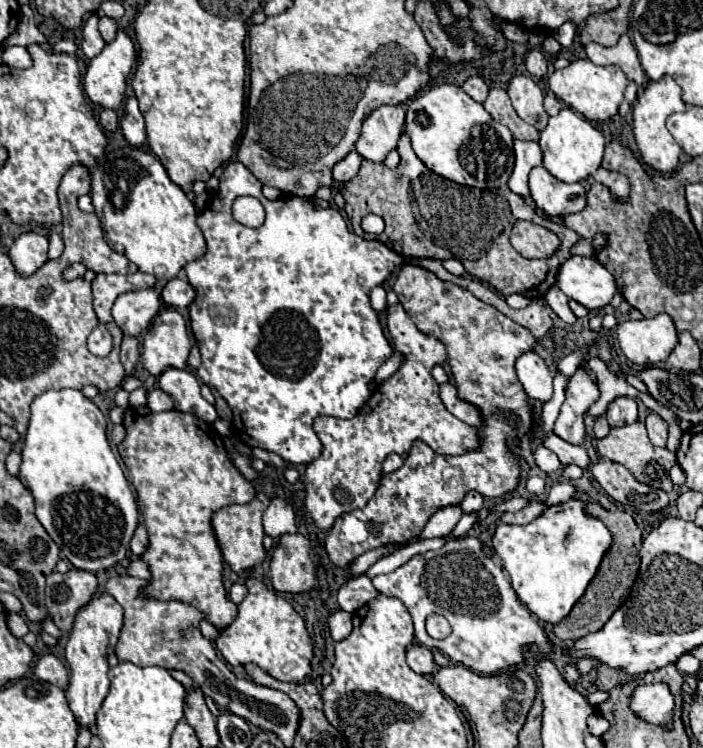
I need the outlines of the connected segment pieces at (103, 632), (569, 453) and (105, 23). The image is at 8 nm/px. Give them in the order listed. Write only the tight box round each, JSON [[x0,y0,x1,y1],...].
[[65,593,123,727],[543,433,581,467],[99,17,119,43]]

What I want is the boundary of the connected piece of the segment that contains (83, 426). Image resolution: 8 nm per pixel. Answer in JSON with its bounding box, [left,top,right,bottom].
[19,389,139,573]

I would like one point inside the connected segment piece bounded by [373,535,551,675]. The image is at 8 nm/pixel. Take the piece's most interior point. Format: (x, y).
(492, 629)

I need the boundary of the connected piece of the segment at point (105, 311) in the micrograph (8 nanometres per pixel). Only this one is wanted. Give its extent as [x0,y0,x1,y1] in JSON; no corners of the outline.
[91,271,157,323]

